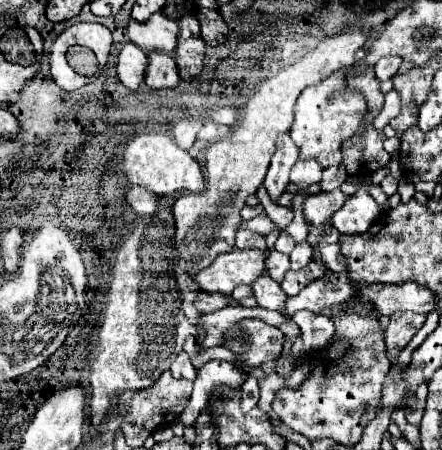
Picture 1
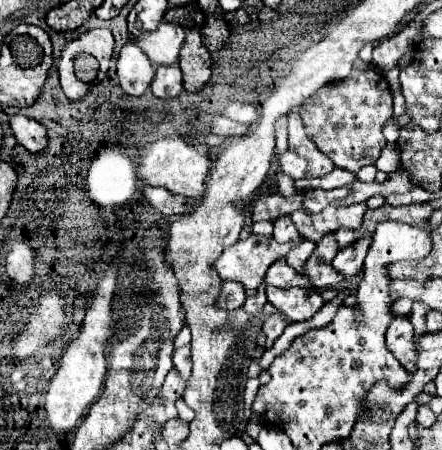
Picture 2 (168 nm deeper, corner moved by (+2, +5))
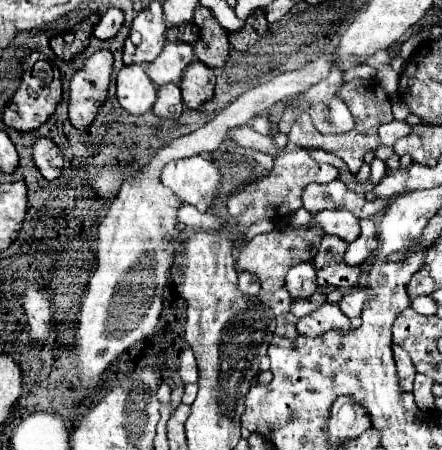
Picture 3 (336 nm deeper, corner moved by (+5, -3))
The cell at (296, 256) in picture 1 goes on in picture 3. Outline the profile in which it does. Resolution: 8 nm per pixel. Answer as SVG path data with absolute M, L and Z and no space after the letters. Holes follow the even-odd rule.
M296 264L286 274L286 288L294 300L308 300L316 290L316 270L312 264Z

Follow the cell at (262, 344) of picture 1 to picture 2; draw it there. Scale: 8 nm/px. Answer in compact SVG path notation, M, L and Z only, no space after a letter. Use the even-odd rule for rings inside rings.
M269 316L263 324L263 334L265 334L265 350L269 350L273 346L273 342L283 334L285 330L285 320L281 316Z

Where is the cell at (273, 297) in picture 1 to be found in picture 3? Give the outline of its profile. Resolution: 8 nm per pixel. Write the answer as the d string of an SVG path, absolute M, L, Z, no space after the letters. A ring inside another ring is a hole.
M322 304L322 308L318 308L316 312L312 312L310 316L300 318L298 322L298 332L304 336L322 336L330 330L342 330L342 332L350 332L352 324L350 318L338 308L338 304Z

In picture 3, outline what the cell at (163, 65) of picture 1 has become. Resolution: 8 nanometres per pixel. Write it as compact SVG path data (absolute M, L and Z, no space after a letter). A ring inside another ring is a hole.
M164 84L158 86L158 100L152 112L160 118L176 118L182 114L182 96L178 84Z

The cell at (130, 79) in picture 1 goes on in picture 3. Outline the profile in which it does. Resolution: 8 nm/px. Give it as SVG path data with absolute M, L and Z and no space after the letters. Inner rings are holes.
M138 64L124 66L118 72L118 102L134 116L142 116L152 110L156 102L156 86Z

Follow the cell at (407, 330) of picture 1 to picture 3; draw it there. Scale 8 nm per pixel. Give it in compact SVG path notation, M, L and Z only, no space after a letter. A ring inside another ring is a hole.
M398 344L392 346L394 350L394 360L396 360L396 372L398 372L398 380L400 380L400 388L404 392L412 392L412 382L414 382L414 364L410 360L410 356L406 356L406 352L402 352L402 348Z

